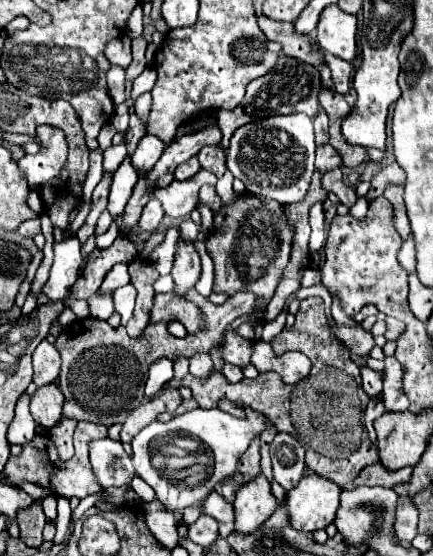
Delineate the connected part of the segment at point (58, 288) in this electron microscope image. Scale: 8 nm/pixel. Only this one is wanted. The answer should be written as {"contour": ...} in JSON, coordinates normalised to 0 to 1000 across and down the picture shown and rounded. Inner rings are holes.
{"contour":[[[176,424],[148,432],[143,439],[125,439],[125,475],[97,525],[111,532],[129,529],[129,540],[162,536],[157,518],[176,507],[176,486],[185,486],[185,475],[185,432]]]}

